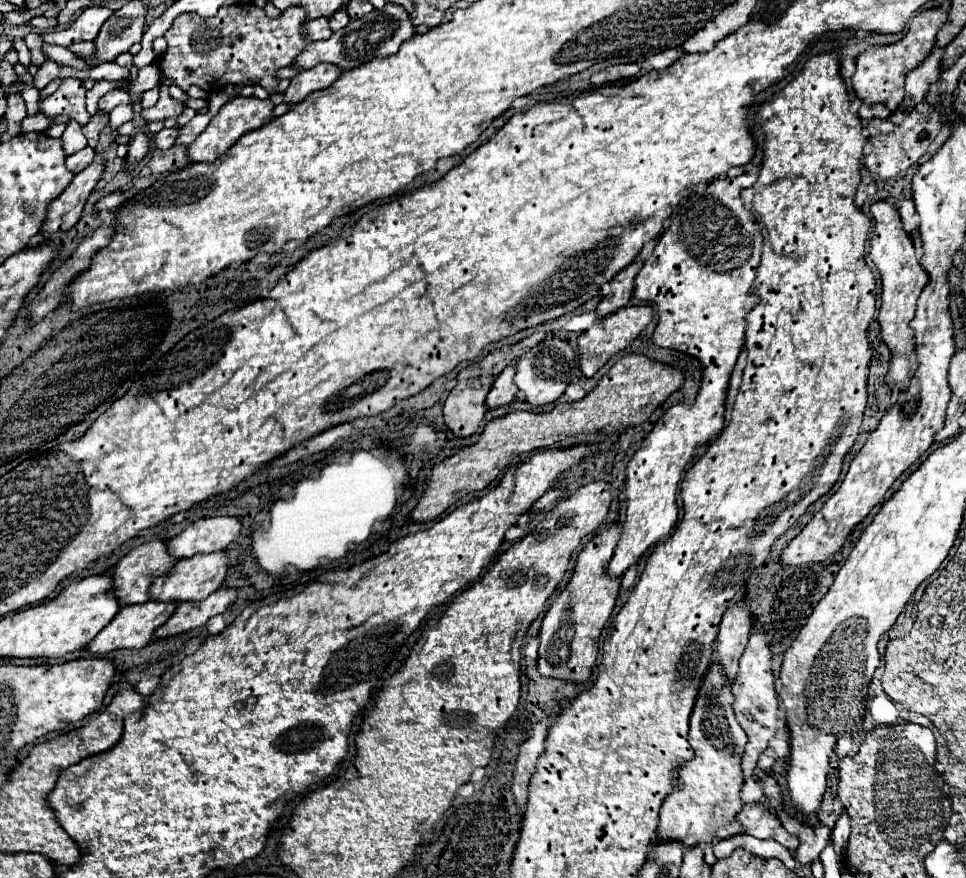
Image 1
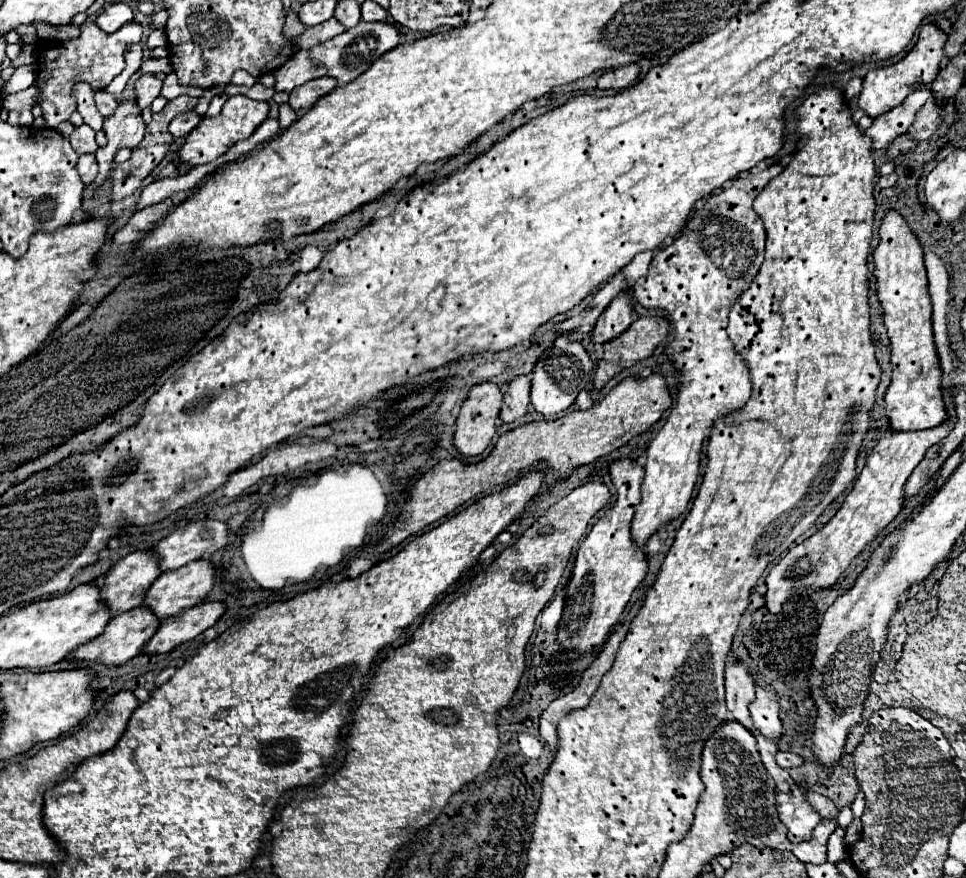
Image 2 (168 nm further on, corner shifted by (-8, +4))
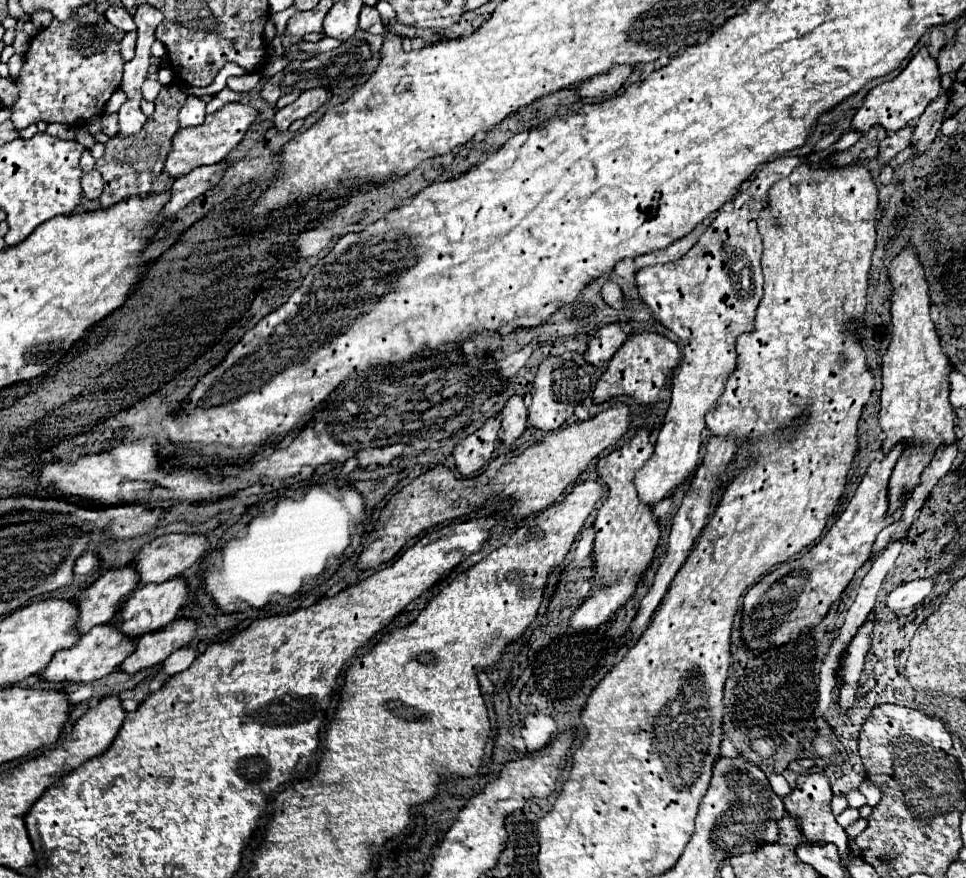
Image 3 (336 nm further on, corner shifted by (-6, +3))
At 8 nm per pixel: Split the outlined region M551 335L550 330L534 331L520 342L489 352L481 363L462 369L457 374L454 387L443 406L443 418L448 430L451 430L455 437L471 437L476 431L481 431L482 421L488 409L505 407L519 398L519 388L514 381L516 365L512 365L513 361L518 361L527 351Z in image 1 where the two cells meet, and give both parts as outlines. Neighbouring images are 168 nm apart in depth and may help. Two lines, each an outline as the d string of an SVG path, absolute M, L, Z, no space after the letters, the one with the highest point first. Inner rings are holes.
M534 331L529 337L520 342L510 344L498 350L489 352L484 356L481 363L469 365L466 369L462 369L456 376L454 387L450 390L448 397L443 406L443 418L448 430L451 430L455 437L471 437L476 431L481 431L482 421L488 410L486 406L486 397L491 391L495 379L500 375L509 364L518 361L527 351L531 350L535 345L543 342L552 335L549 331Z
M509 364L503 372L495 379L495 383L486 397L488 409L499 409L505 407L519 398L519 388L514 381L516 365Z

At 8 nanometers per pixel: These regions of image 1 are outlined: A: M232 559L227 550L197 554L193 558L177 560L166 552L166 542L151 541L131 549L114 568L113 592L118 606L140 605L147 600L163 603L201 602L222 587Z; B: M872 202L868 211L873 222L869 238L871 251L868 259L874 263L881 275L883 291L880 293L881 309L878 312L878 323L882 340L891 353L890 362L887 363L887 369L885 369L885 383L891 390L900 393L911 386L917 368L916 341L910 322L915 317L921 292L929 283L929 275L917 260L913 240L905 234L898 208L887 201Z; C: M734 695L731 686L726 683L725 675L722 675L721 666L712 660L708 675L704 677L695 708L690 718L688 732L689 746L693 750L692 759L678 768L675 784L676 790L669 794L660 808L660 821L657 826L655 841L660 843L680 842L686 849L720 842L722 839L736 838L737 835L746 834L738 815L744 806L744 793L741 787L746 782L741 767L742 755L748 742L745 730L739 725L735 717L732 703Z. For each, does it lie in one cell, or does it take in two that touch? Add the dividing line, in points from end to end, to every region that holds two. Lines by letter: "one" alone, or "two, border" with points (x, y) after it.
A: two, border (178, 560), (166, 573), (158, 576), (150, 584), (147, 596), (149, 599)
B: one
C: one

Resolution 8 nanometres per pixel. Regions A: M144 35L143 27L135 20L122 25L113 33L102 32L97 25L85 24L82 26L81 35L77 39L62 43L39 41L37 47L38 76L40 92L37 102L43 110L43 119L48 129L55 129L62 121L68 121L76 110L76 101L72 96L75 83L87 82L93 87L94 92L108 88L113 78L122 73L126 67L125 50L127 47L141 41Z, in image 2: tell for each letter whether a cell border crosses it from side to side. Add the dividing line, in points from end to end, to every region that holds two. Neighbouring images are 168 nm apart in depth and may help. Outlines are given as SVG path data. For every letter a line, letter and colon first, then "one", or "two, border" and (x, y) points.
A: one

